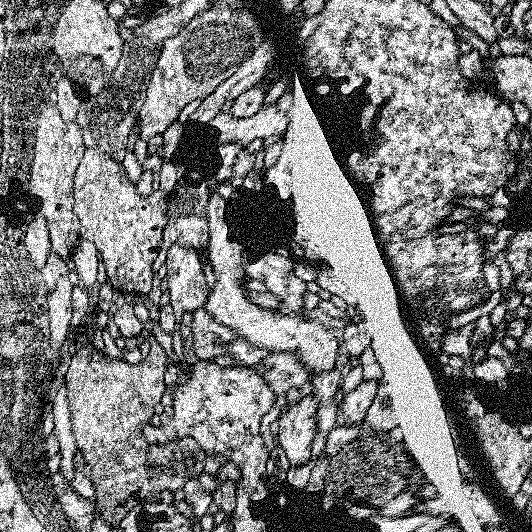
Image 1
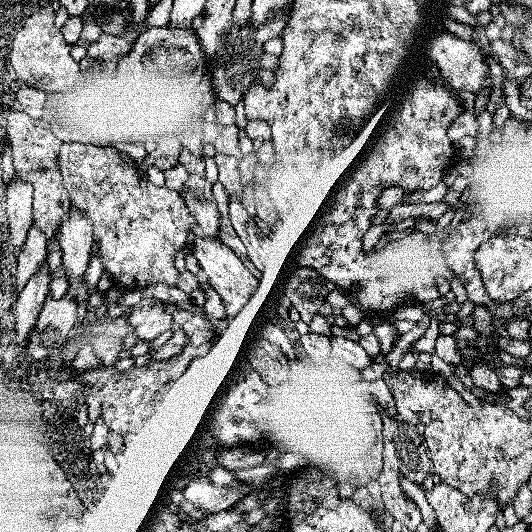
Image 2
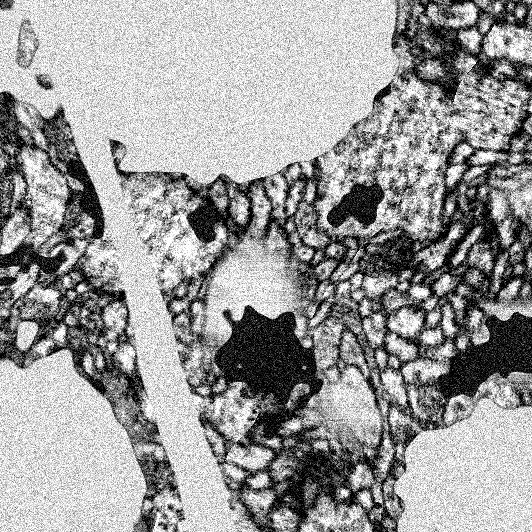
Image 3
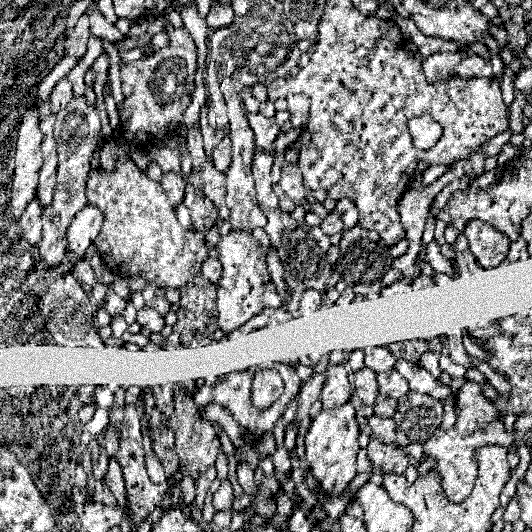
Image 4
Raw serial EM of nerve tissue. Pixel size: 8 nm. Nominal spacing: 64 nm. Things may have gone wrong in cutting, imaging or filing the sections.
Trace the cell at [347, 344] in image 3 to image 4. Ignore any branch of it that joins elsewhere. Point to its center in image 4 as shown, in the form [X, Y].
[336, 391]

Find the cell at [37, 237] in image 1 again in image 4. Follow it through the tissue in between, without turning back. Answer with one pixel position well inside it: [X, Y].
[27, 156]

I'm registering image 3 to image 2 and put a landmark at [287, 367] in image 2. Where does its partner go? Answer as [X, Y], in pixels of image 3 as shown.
[337, 346]

